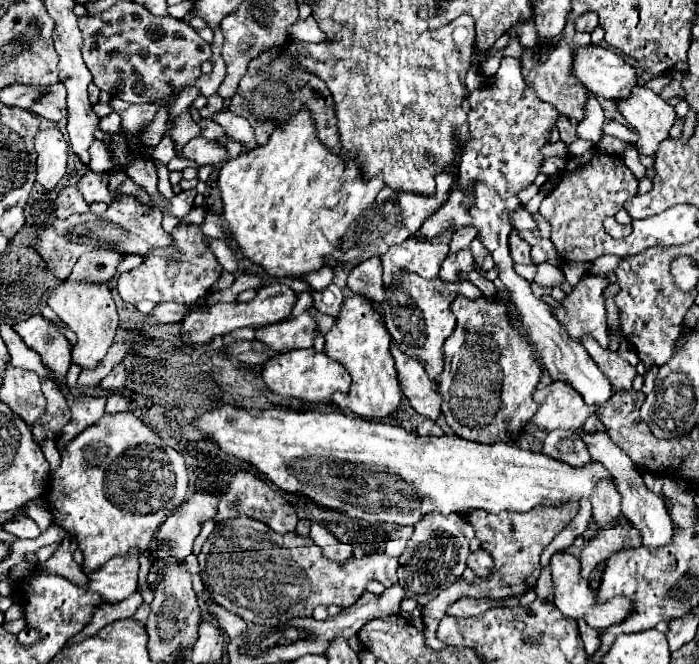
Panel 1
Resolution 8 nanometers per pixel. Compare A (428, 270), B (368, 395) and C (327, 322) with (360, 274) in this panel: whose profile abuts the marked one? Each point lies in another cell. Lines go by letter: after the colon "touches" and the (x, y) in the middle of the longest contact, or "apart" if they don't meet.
A: touches (382, 271)
B: touches (361, 295)
C: apart

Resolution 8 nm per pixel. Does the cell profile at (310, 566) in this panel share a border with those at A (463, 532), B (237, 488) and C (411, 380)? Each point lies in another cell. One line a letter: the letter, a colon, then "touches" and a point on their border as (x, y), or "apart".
A: touches (397, 570)
B: touches (257, 519)
C: apart

